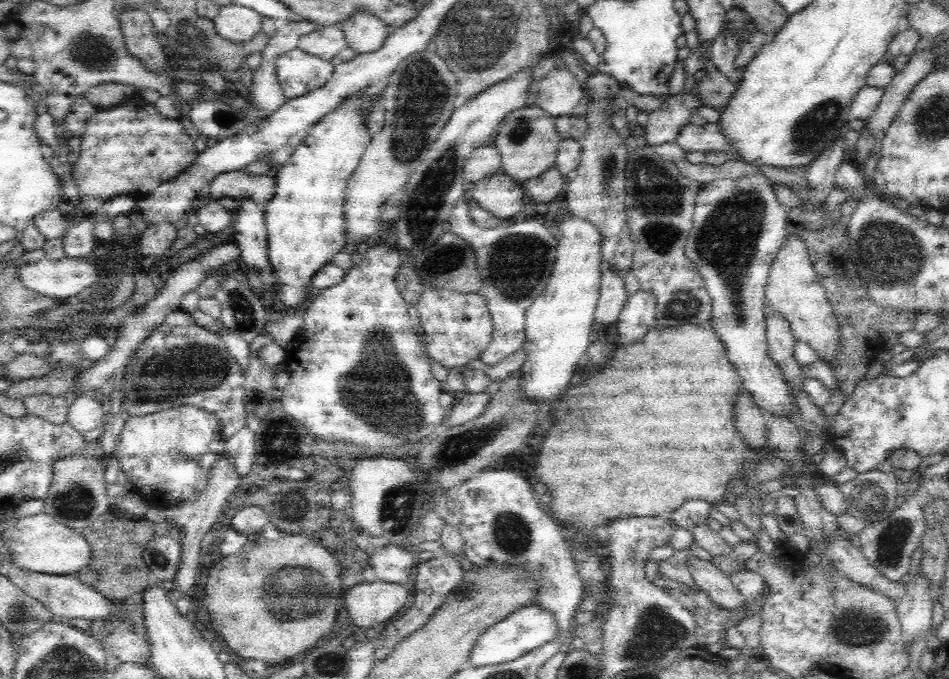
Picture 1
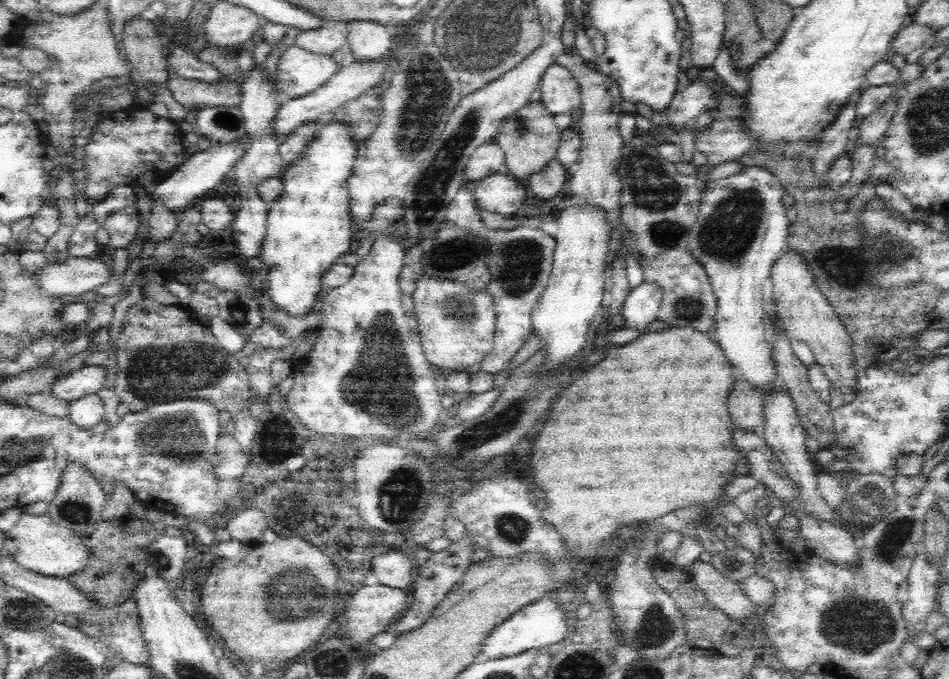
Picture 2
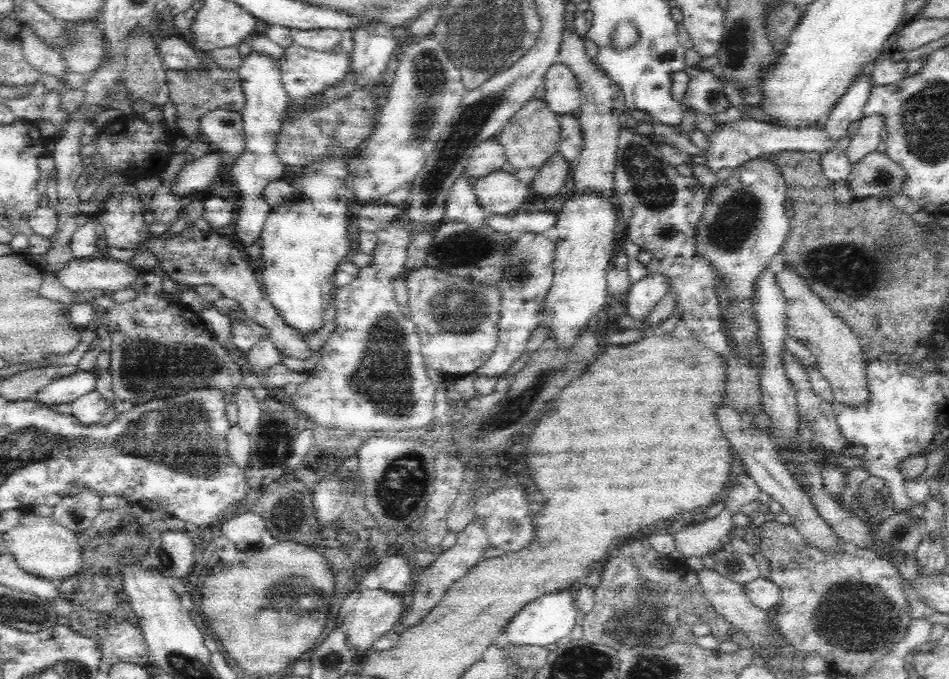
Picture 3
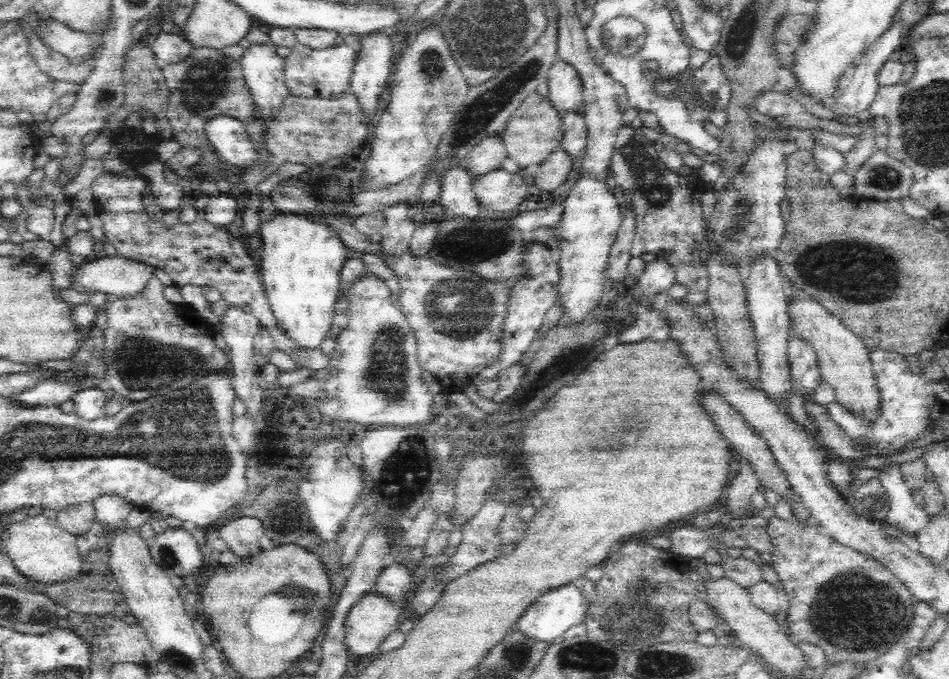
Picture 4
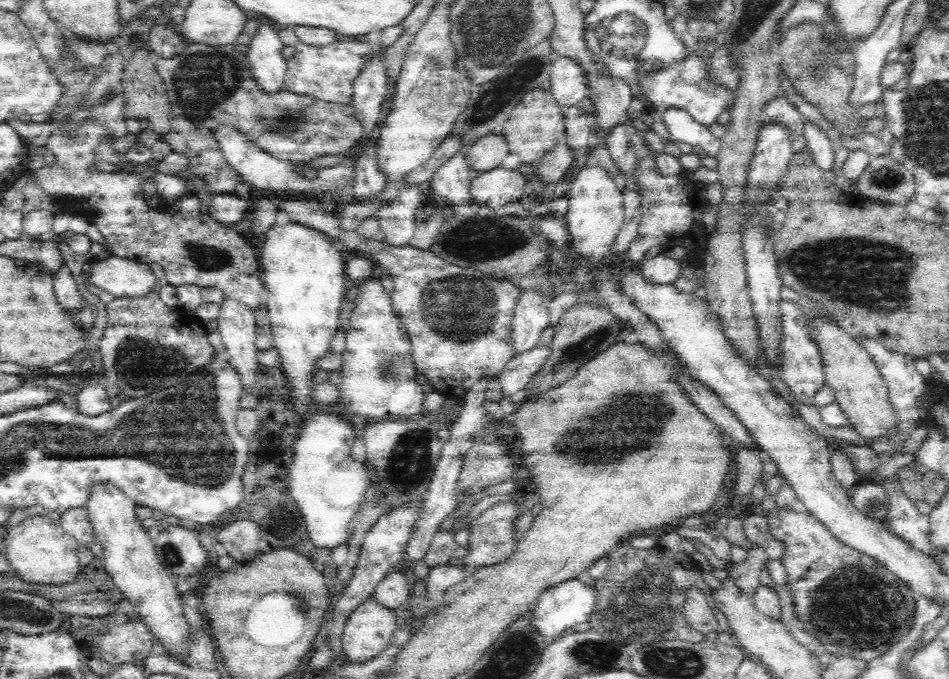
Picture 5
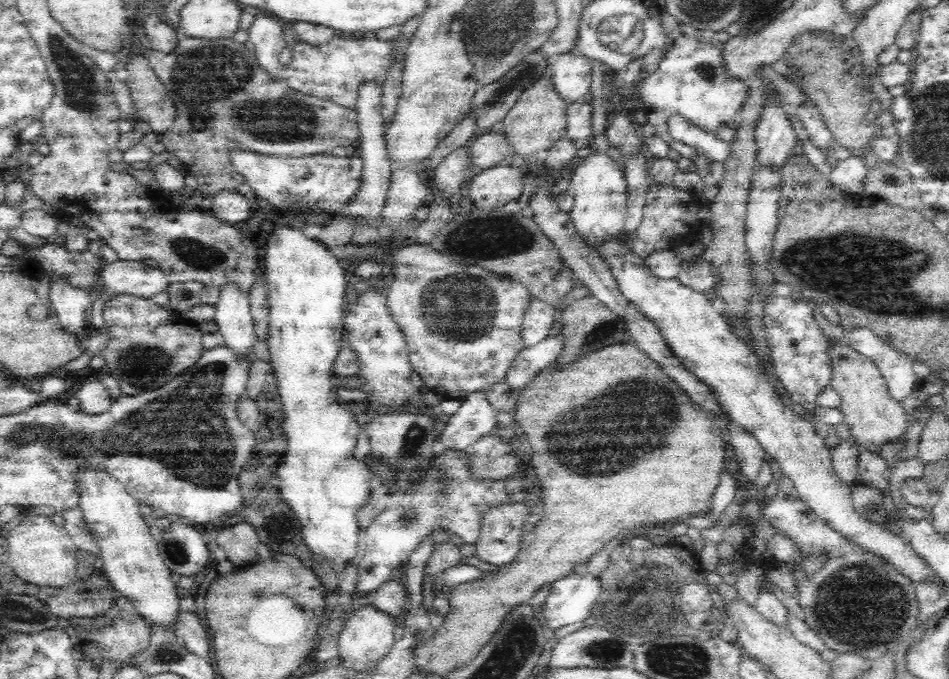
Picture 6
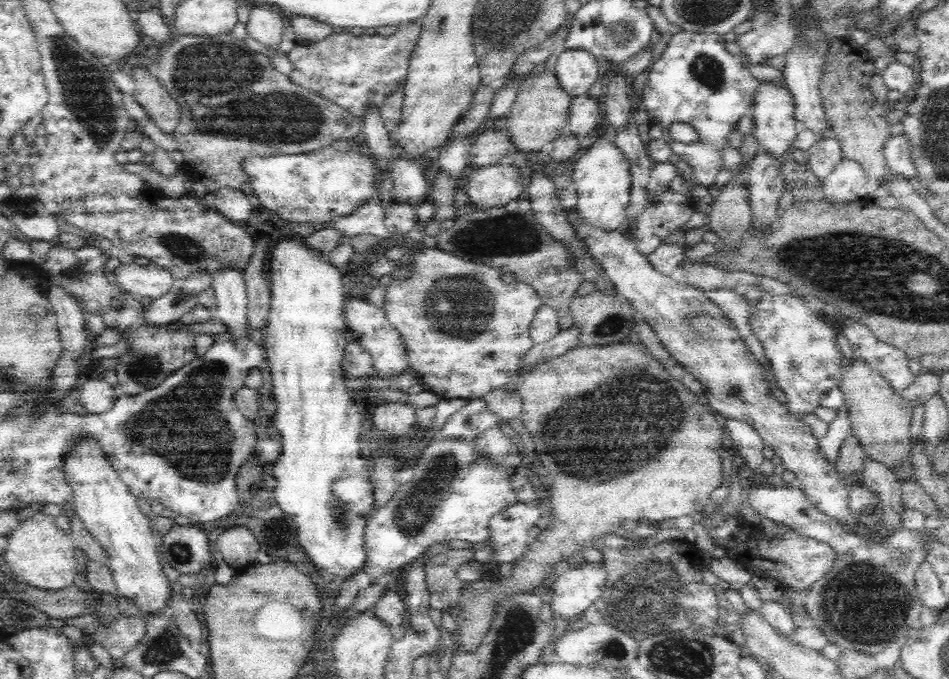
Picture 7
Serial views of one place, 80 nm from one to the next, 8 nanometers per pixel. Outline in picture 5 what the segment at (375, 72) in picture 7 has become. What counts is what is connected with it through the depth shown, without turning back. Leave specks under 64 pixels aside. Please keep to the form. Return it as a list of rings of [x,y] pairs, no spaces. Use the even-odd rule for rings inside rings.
[[[334,41],[325,47],[308,46],[298,43],[294,47],[294,54],[286,59],[287,69],[284,79],[285,88],[293,94],[304,95],[323,102],[347,104],[353,95],[354,78],[360,74],[360,68],[368,62],[368,56],[382,45],[349,41]]]

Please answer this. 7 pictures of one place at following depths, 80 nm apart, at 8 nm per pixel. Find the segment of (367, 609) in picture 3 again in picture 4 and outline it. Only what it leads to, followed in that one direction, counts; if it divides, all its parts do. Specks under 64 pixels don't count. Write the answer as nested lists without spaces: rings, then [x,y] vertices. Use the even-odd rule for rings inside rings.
[[[370,590],[352,606],[345,619],[345,640],[348,651],[359,656],[374,656],[379,652],[379,644],[388,637],[392,630],[399,628],[404,618],[404,604],[394,603],[383,595]]]

